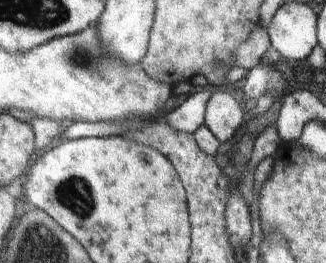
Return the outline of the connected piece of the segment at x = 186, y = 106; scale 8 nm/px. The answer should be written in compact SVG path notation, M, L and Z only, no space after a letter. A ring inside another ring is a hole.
M215 86L191 93L174 110L163 113L160 117L176 131L192 133L202 125L203 114L209 97L215 92Z

